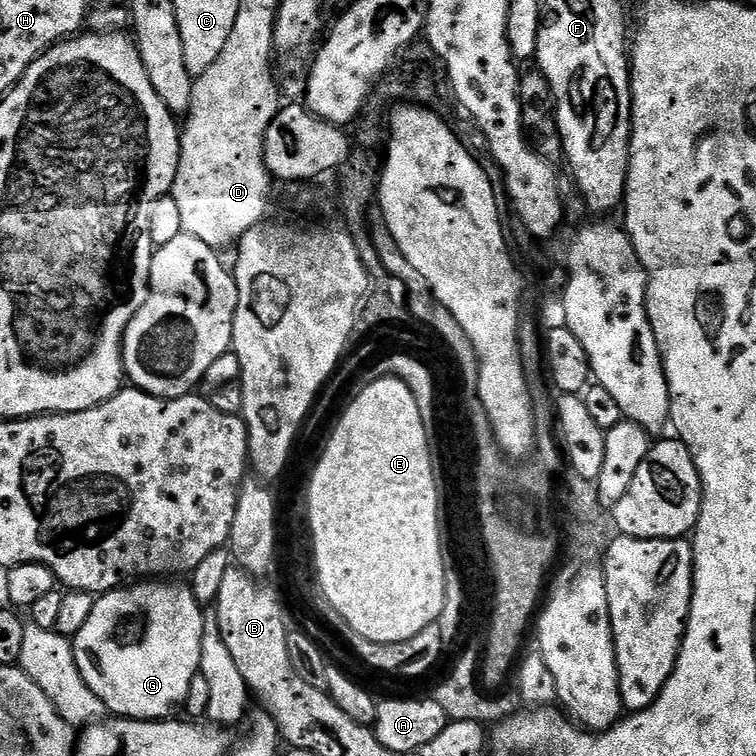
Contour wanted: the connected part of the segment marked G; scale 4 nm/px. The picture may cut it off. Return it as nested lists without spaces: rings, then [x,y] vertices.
[[[136,582],[105,592],[95,601],[86,624],[72,640],[72,653],[88,689],[104,703],[109,713],[129,720],[166,720],[188,703],[192,679],[200,671],[204,612],[187,583]]]

